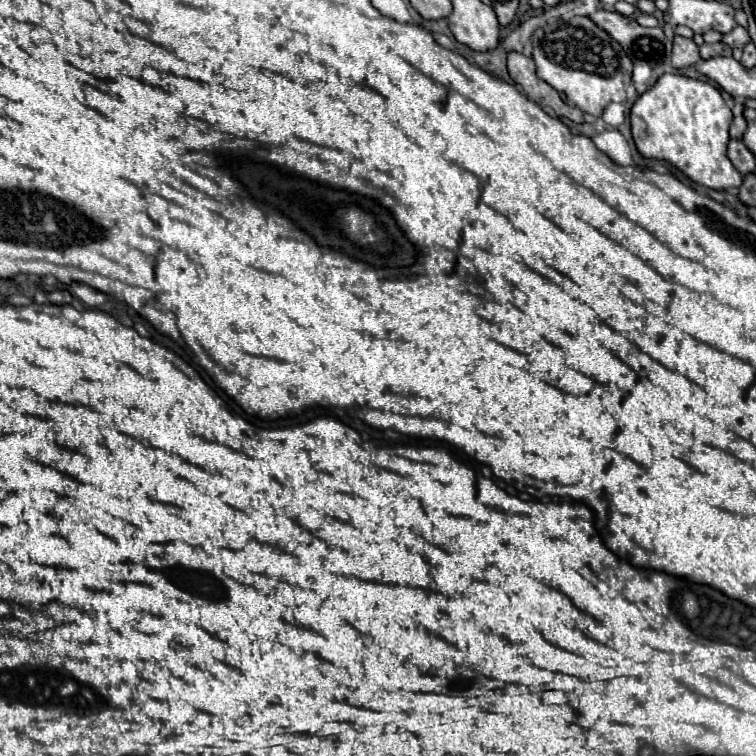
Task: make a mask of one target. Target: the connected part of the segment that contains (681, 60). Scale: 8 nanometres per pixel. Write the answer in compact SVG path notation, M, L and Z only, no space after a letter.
M676 36L674 38L674 52L672 52L672 66L674 68L688 68L700 60L698 46L690 38Z

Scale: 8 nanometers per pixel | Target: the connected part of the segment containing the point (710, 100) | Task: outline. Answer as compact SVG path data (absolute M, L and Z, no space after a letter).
M664 74L636 100L630 122L636 148L642 156L666 160L696 184L714 190L738 188L742 184L742 174L726 156L732 110L712 84L680 74Z

